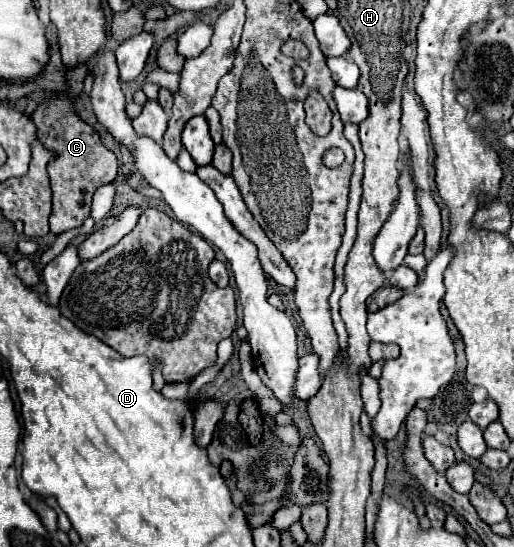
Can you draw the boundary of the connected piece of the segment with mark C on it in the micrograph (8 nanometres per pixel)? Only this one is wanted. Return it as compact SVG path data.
M86 64L78 68L70 68L66 74L66 90L60 92L52 100L40 102L36 112L32 112L32 120L38 126L38 140L42 146L56 154L56 158L48 164L48 176L52 186L52 214L50 214L50 232L62 234L70 228L78 228L90 216L92 194L104 186L114 182L118 164L112 150L108 150L98 132L88 126L76 112L74 100L82 94L82 82L86 78Z

